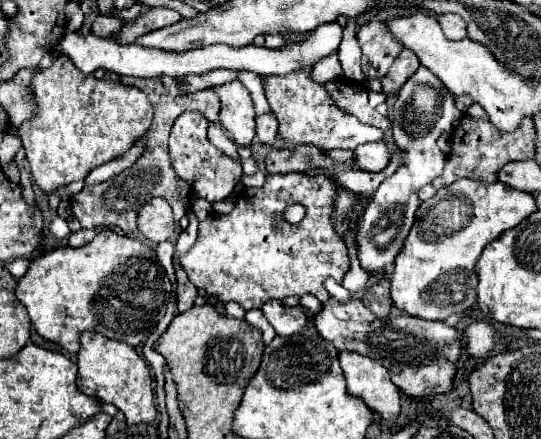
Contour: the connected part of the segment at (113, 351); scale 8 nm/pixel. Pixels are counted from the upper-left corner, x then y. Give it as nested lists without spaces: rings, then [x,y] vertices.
[[[84,331],[80,335],[80,351],[78,351],[78,381],[76,385],[88,397],[96,397],[104,403],[112,403],[118,411],[126,415],[126,423],[148,423],[154,421],[158,411],[154,405],[152,393],[152,377],[146,361],[126,343],[108,339],[94,331]]]

